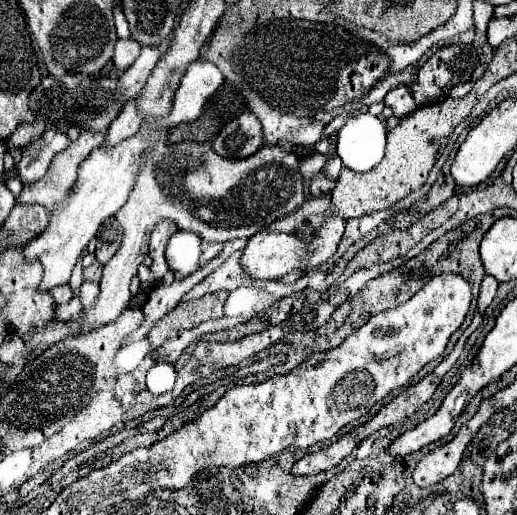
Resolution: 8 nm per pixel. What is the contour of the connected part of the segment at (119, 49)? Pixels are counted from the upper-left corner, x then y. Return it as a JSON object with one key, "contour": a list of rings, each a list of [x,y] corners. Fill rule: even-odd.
{"contour":[[[119,39],[117,45],[115,45],[115,53],[113,53],[115,67],[119,71],[129,69],[135,63],[135,59],[139,57],[139,51],[141,51],[141,45],[137,41],[133,41],[133,39],[123,41],[123,39]]]}

